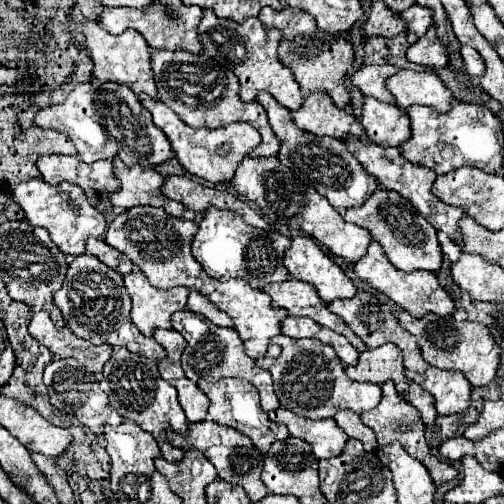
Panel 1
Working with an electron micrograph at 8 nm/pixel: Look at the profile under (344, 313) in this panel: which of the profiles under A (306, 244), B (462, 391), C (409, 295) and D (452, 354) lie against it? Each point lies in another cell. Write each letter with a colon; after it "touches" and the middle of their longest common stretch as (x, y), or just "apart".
A: touches (344, 298)
B: touches (416, 371)
C: touches (382, 295)
D: touches (411, 334)

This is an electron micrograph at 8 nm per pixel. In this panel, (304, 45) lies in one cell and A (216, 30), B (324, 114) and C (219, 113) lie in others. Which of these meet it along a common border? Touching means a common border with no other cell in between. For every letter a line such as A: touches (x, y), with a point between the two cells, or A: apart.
A: touches (277, 53)
B: touches (327, 95)
C: apart

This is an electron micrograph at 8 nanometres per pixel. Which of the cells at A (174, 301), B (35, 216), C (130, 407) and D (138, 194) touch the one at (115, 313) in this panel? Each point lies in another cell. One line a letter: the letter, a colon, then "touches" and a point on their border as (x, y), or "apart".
A: touches (130, 311)
B: touches (76, 254)
C: touches (135, 353)
D: apart

